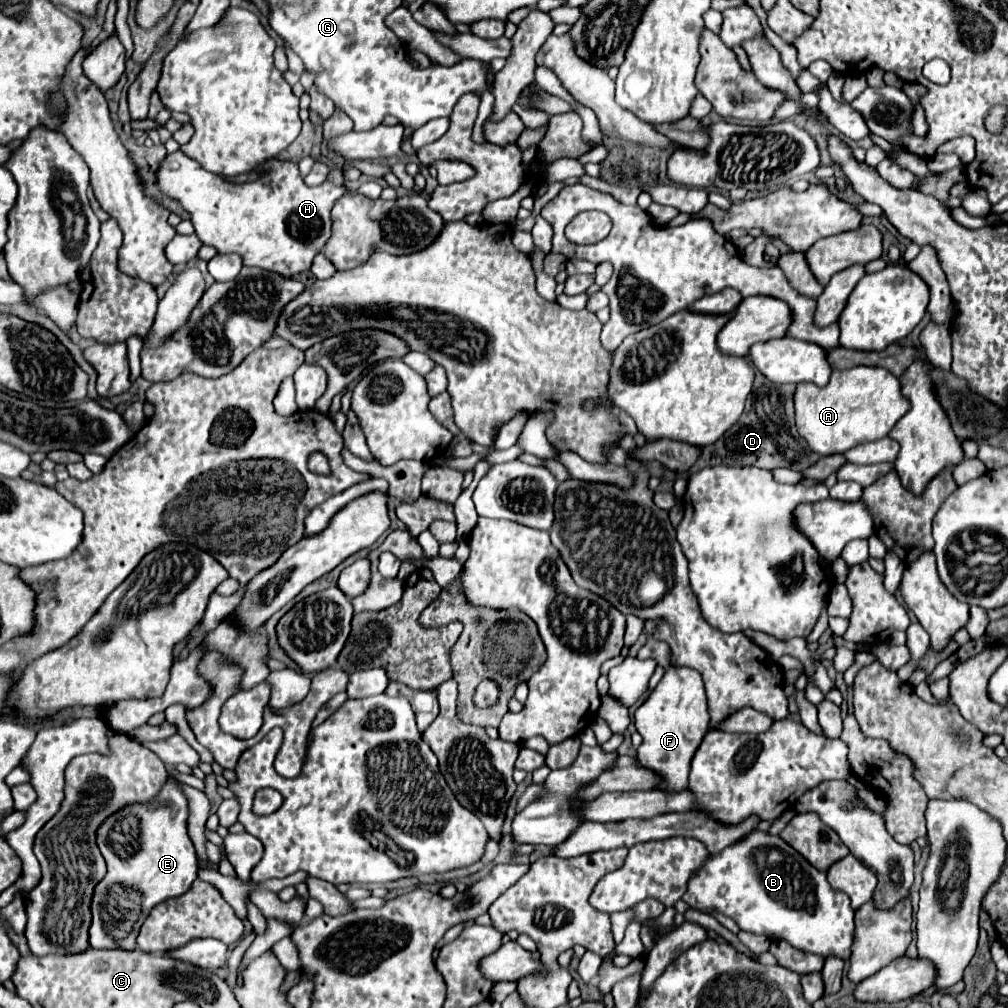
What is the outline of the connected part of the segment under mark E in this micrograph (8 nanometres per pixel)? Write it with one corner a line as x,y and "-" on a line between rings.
169,776
167,784
159,792
159,796
149,804
131,804
121,812
107,818
97,830
97,844
107,862
107,876
95,888
93,898
93,924
89,934
91,948
121,948
135,950
139,928
149,916
149,912
163,900
181,896
189,890
193,880
197,878
197,854
191,846
191,838
187,836
187,800
181,788

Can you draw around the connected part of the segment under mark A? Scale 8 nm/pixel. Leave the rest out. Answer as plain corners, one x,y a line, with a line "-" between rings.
857,366
851,370
835,370
825,388
817,388
815,384
797,384
795,390
795,426
799,434
807,440
809,448
821,456
829,454
845,454
841,448
853,448
863,442
875,442
877,438
885,438
893,424
909,410
907,398
899,392
899,380
883,368

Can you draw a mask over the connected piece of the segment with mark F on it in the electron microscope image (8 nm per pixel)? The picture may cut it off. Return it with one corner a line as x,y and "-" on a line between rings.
645,620
645,632
647,632
647,644
637,652
639,658
653,658
657,664
665,670
661,682
649,694
649,698
635,710
635,726
637,732
643,736
641,746
637,748
637,758
641,766
651,768
663,778
661,790
683,790
687,788
687,776
689,776
689,762
699,748
705,732
709,730
709,718
707,718
707,698
703,690
703,680
699,678
697,670
691,670
687,666
675,666
671,664
671,648
667,642
653,638
657,624
651,620

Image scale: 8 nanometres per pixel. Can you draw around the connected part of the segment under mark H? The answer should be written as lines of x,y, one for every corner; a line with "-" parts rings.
175,152
159,162
155,176
157,188
189,212
195,234
203,244
217,248
219,254
239,254
245,266
295,276
311,268
313,256
321,252
331,236
329,212
335,200
341,198
343,188
331,182
307,186
295,162
269,160
263,164
263,170
265,176
255,182
231,184
203,170
183,152

